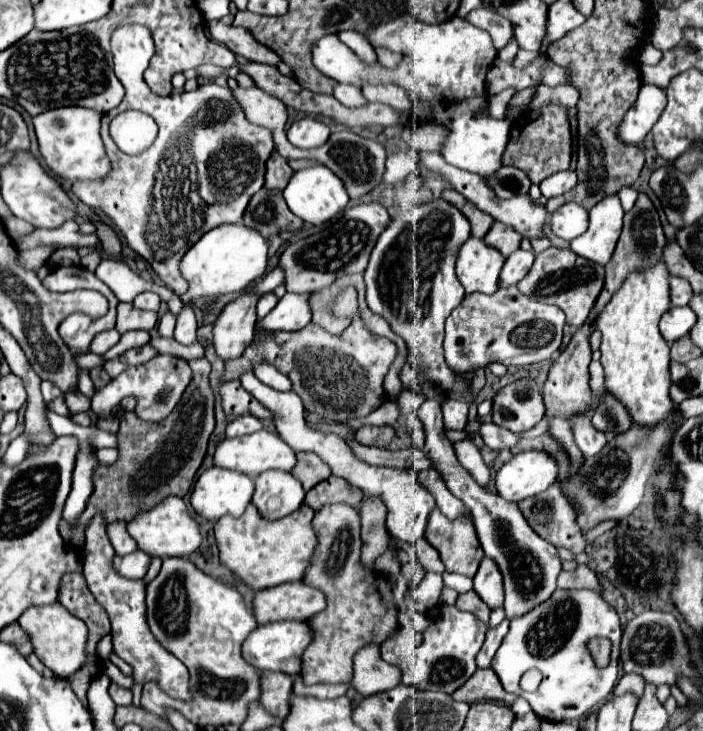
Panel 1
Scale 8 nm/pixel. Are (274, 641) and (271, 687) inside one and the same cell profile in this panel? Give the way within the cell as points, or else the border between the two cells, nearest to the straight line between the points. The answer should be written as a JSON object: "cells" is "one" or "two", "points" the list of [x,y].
{"cells":"two","points":[[261,671],[284,672],[284,674],[289,674],[290,676],[293,676],[295,678]]}

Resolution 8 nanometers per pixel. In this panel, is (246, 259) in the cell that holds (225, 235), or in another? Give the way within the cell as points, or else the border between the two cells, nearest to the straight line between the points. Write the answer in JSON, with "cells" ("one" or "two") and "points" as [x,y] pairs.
{"cells":"one","points":[[234,247]]}

